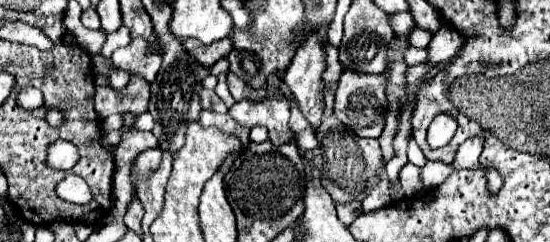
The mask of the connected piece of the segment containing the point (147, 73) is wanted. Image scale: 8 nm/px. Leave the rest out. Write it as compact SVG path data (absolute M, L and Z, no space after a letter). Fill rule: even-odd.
M132 39L130 45L112 53L112 63L120 69L130 71L132 75L142 75L148 83L152 83L162 59L160 55L148 51L148 43L144 39Z

